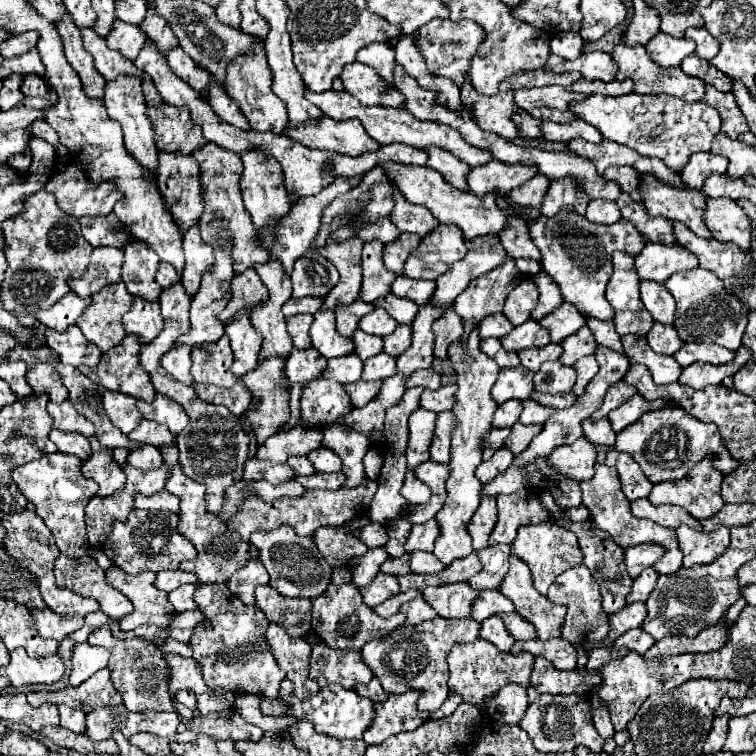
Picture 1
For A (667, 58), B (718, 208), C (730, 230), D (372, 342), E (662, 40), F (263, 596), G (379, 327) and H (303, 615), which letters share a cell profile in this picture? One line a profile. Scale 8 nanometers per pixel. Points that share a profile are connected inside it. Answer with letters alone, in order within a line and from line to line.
A E
B C
D
F H
G

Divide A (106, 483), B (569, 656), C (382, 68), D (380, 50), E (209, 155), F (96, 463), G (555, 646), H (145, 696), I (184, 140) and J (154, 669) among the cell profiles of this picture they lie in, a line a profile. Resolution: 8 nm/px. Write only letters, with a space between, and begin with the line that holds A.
A F
B G
C D
E
H J
I

